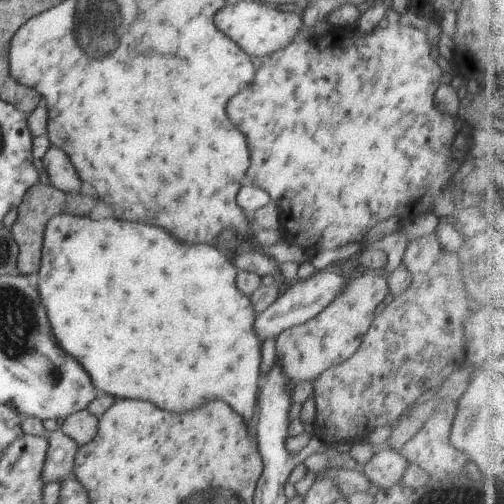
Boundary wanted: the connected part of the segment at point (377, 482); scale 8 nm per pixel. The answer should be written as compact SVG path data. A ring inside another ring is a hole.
M383 445L361 469L367 476L372 490L377 491L400 483L409 465L398 451Z

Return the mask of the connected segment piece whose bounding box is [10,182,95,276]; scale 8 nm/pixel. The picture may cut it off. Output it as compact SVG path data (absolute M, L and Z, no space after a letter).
M38 182L31 186L23 196L22 202L17 208L17 218L11 226L11 233L19 246L19 257L16 272L28 275L38 272L41 265L43 251L43 236L47 222L56 214L66 213L70 210L72 215L89 216L95 206L95 198L92 195L74 193L68 196L67 192L58 190L54 185Z

